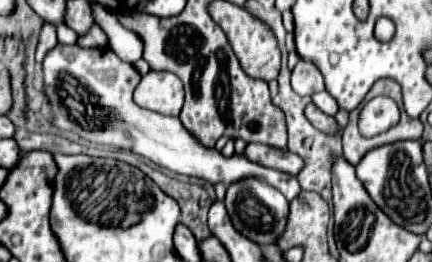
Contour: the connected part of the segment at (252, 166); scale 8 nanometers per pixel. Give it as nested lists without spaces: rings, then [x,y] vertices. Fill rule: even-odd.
[[[56,45],[56,49],[52,49],[52,53],[48,53],[48,57],[44,59],[44,83],[46,83],[46,95],[48,95],[52,111],[54,111],[54,125],[62,131],[76,129],[76,121],[78,121],[82,127],[94,129],[94,131],[80,129],[80,137],[88,137],[88,141],[98,143],[98,145],[110,145],[110,147],[132,151],[132,153],[142,155],[148,161],[172,171],[172,173],[178,173],[178,175],[190,175],[190,177],[198,177],[198,179],[204,179],[210,183],[226,183],[226,185],[230,185],[232,181],[236,181],[240,177],[256,175],[256,177],[268,181],[272,187],[276,187],[288,201],[298,197],[302,191],[298,185],[298,179],[292,175],[280,173],[276,169],[266,169],[262,165],[248,161],[242,155],[224,157],[216,149],[204,149],[204,145],[200,145],[180,125],[178,117],[164,117],[160,113],[140,109],[132,99],[132,93],[134,93],[136,85],[140,83],[138,71],[130,63],[120,61],[116,57],[116,53],[108,47],[82,49],[78,45]],[[66,75],[70,75],[78,81],[78,85],[72,85],[72,87],[82,85],[90,95],[96,97],[96,103],[92,105],[92,97],[88,97],[88,93],[84,93],[84,89],[80,89],[76,95],[68,93],[68,89],[64,89],[64,97],[68,97],[68,107],[66,107],[64,97],[60,95],[60,79]],[[96,107],[100,107],[100,111],[102,111],[100,117],[96,117]]]

